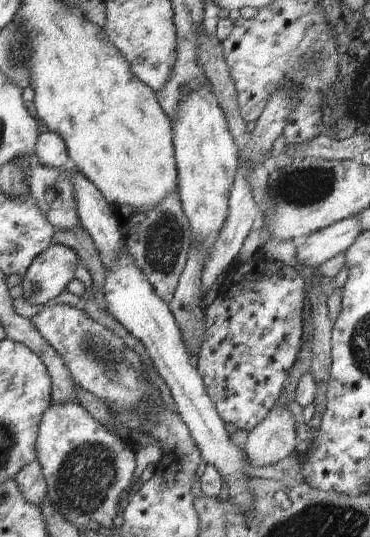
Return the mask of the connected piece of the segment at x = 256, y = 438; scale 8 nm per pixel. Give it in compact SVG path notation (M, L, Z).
M281 401L275 403L267 418L264 418L253 430L250 430L247 442L244 445L244 454L250 461L250 464L254 467L274 465L284 458L297 454L295 447L299 440L296 435L296 422L297 418L290 414L281 404Z

